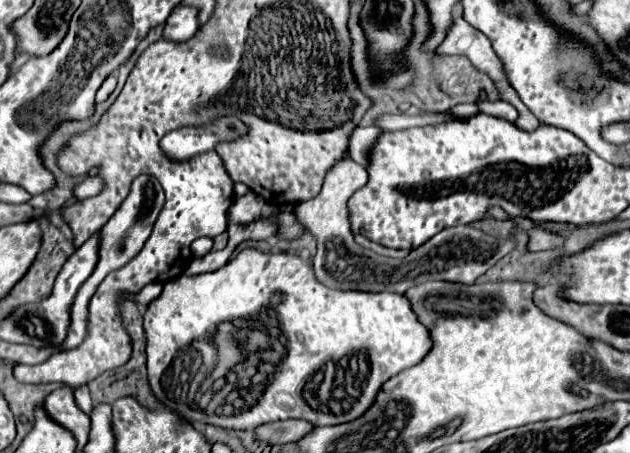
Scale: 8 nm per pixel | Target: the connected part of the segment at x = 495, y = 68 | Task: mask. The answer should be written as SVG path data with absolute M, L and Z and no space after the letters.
M457 18L457 20L455 20L453 28L449 30L449 34L447 34L445 42L439 46L439 52L437 52L437 54L439 54L439 56L465 54L477 70L485 72L485 74L493 80L493 84L495 84L495 88L497 88L497 92L499 92L499 98L501 98L503 102L509 102L511 106L515 106L515 108L517 108L519 118L517 118L517 122L515 122L515 124L517 124L521 130L535 130L535 128L539 126L539 120L537 120L537 118L527 110L527 106L519 100L519 94L515 92L515 88L509 84L509 80L507 80L507 76L505 76L505 68L503 68L503 64L501 64L499 56L495 54L495 50L493 50L493 46L491 46L491 40L487 40L487 36L485 36L485 34L481 34L479 30L475 30L475 28L473 28L471 24L467 24L463 18Z

